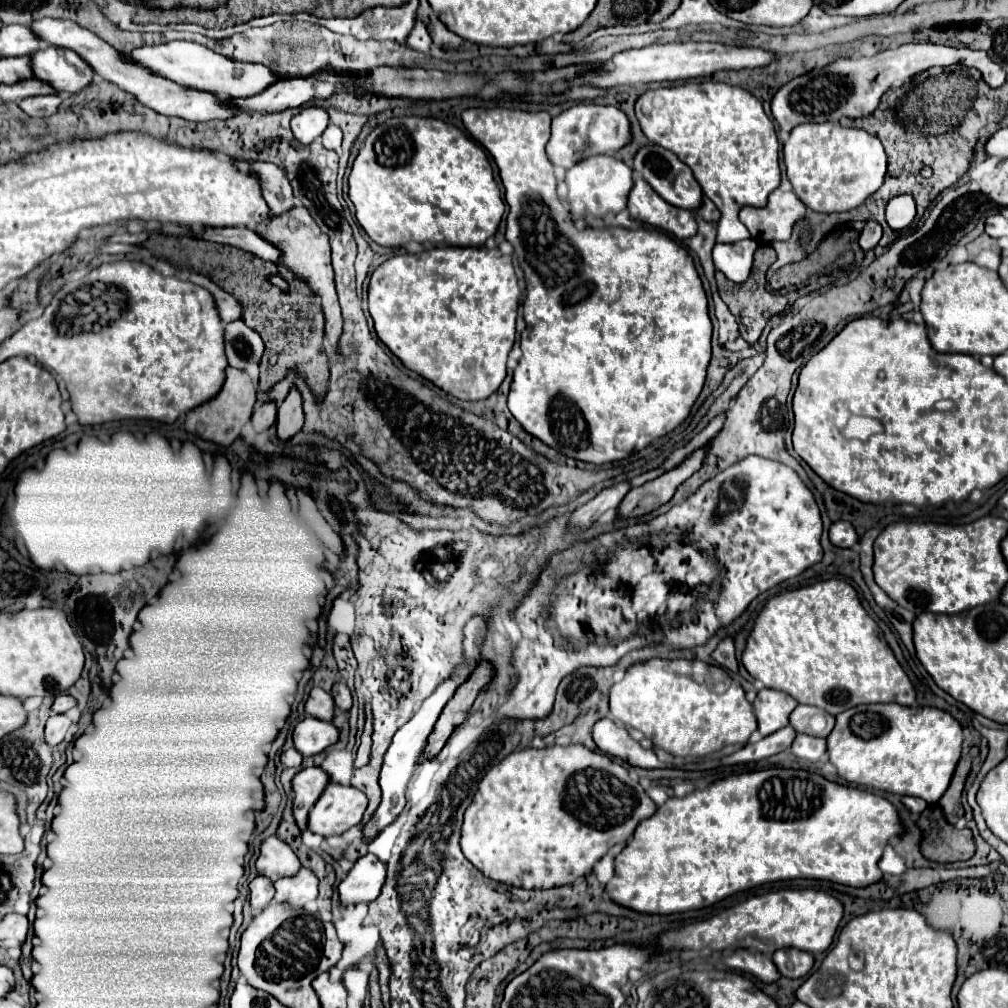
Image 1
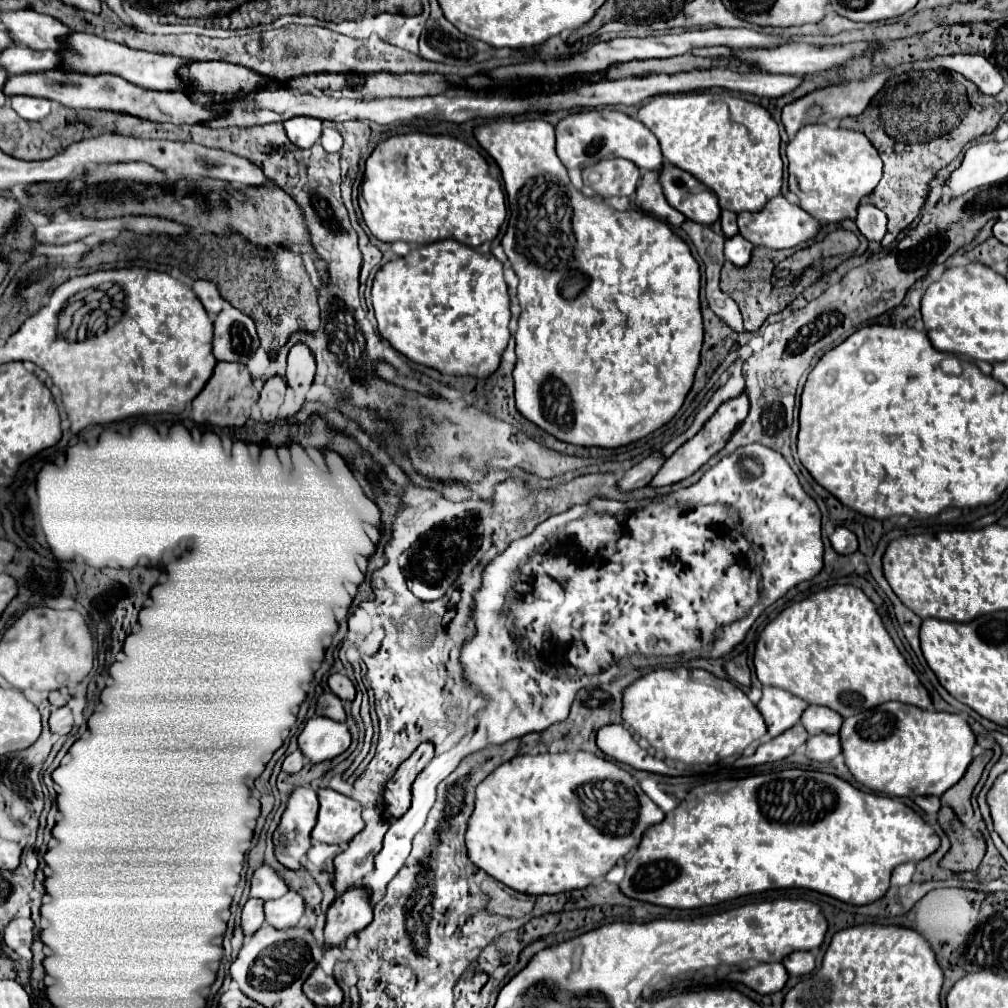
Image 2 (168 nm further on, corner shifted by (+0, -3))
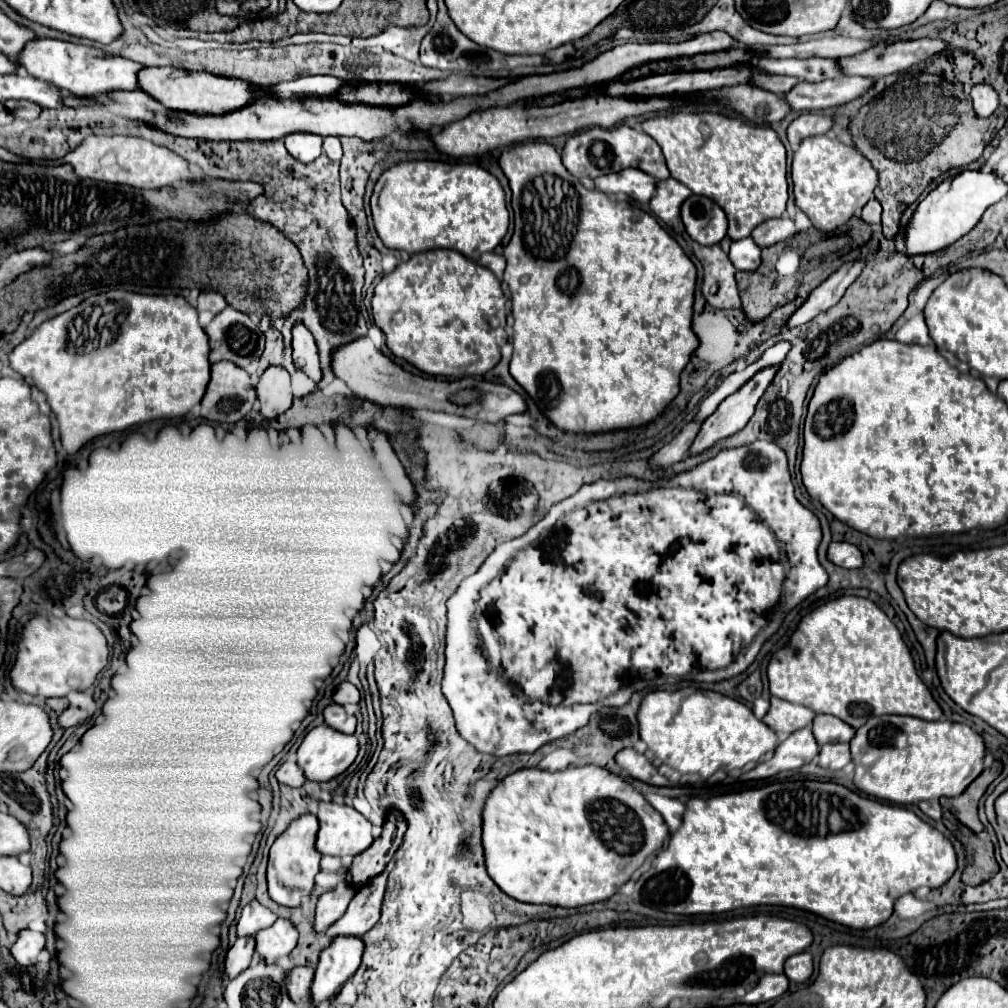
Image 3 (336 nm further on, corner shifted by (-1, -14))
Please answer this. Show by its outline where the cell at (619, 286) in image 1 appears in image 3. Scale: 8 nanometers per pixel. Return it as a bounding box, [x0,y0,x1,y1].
[498,142,698,434]

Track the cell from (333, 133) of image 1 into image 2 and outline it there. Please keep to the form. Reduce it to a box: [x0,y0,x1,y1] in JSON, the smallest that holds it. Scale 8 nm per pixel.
[321,127,343,153]

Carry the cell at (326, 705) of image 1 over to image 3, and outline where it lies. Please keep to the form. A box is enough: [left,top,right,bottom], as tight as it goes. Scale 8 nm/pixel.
[322,704,356,734]

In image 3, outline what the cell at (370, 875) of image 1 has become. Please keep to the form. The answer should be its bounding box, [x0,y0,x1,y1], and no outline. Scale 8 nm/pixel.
[312,936,364,1004]

